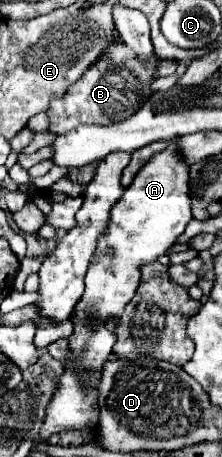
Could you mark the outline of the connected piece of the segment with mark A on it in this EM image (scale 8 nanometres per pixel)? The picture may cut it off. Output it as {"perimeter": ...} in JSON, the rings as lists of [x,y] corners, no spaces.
{"perimeter":[[[170,145],[164,153],[152,157],[144,169],[140,169],[132,185],[110,209],[106,233],[98,239],[94,257],[84,277],[86,291],[70,317],[74,325],[74,333],[66,339],[70,355],[62,363],[66,371],[60,375],[46,407],[46,417],[40,430],[42,440],[64,431],[80,431],[84,437],[92,437],[92,433],[96,433],[100,421],[100,411],[96,409],[98,385],[104,363],[116,343],[116,335],[106,329],[106,323],[120,321],[124,307],[130,303],[140,285],[140,269],[162,257],[184,233],[188,221],[192,219],[190,205],[188,165],[184,165],[184,161],[176,161]]]}

